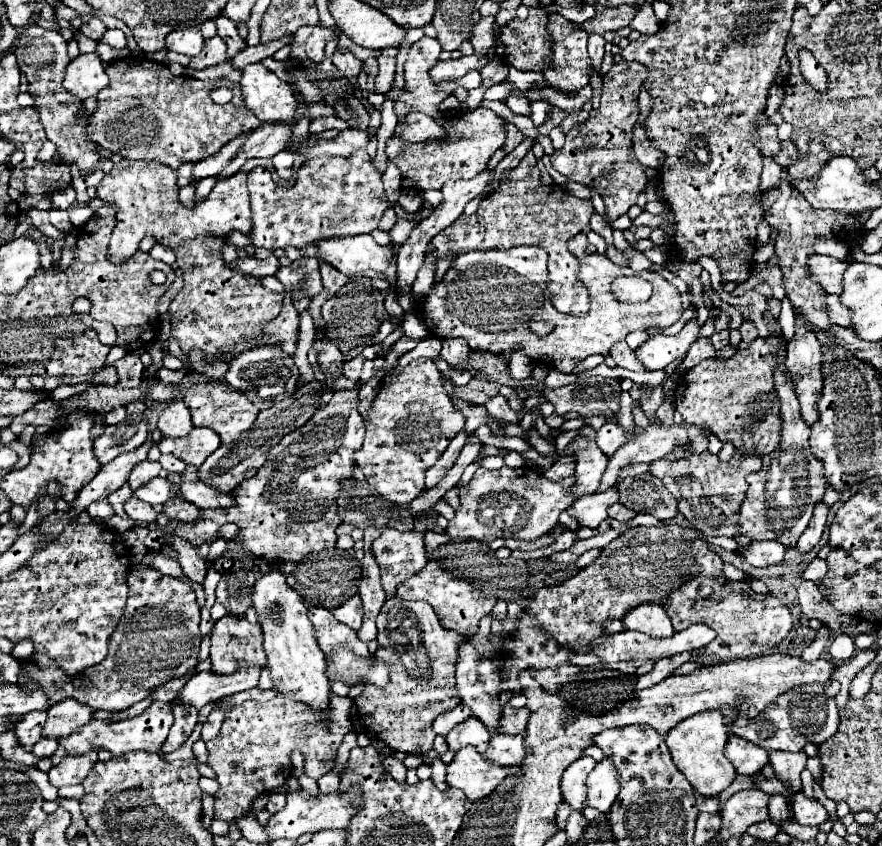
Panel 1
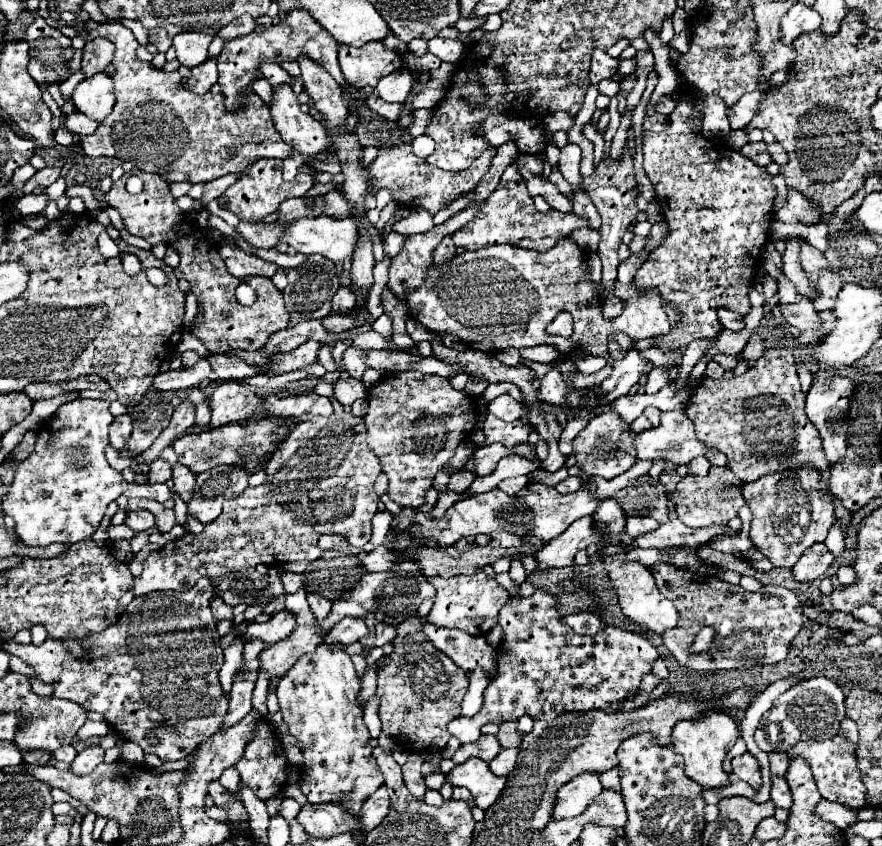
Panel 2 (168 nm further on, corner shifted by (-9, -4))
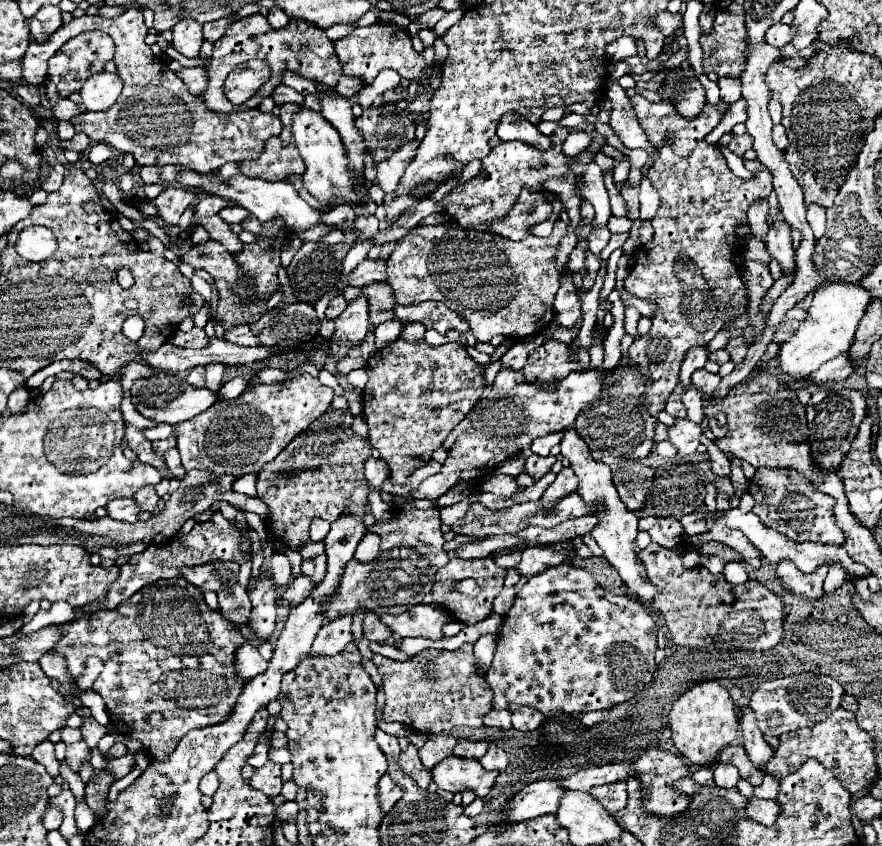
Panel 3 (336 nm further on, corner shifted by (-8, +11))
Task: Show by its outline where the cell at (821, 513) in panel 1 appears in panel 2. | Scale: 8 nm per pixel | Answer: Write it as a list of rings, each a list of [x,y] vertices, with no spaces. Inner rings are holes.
[[[814,543],[814,547],[810,547],[800,557],[800,561],[792,567],[794,579],[800,583],[820,579],[826,573],[826,569],[830,567],[832,559],[834,559],[834,555],[828,551],[828,547],[824,543]]]

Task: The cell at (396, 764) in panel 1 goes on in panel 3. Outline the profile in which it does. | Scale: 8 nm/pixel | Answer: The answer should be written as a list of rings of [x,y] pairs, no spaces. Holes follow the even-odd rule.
[[[409,744],[407,750],[401,752],[401,756],[399,756],[399,766],[401,766],[401,770],[403,770],[407,776],[411,776],[411,778],[419,784],[421,790],[427,790],[427,786],[431,784],[431,772],[427,772],[427,770],[423,768],[423,764],[421,764],[421,760],[419,760],[419,756],[417,756],[417,748],[415,748],[415,746]]]

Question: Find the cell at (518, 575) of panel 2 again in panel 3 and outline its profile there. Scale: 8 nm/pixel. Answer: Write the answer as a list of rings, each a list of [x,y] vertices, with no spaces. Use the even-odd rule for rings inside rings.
[[[503,588],[501,594],[495,598],[493,612],[499,616],[505,616],[507,610],[513,606],[513,600],[515,600],[515,588]]]

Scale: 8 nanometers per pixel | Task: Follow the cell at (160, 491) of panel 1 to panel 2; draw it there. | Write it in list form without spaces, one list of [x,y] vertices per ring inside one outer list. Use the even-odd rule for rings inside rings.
[[[76,399],[70,403],[64,403],[58,407],[58,411],[40,427],[36,449],[32,455],[20,463],[16,469],[14,481],[10,491],[4,495],[2,509],[6,515],[10,515],[16,523],[16,535],[28,545],[28,547],[48,547],[52,543],[76,543],[86,537],[92,537],[92,533],[98,529],[106,507],[110,501],[118,499],[118,495],[126,497],[140,497],[140,499],[152,499],[158,503],[164,503],[172,497],[166,483],[128,483],[124,481],[122,473],[110,467],[110,463],[104,457],[104,447],[108,445],[108,427],[112,423],[112,415],[108,411],[108,403],[100,399]]]

